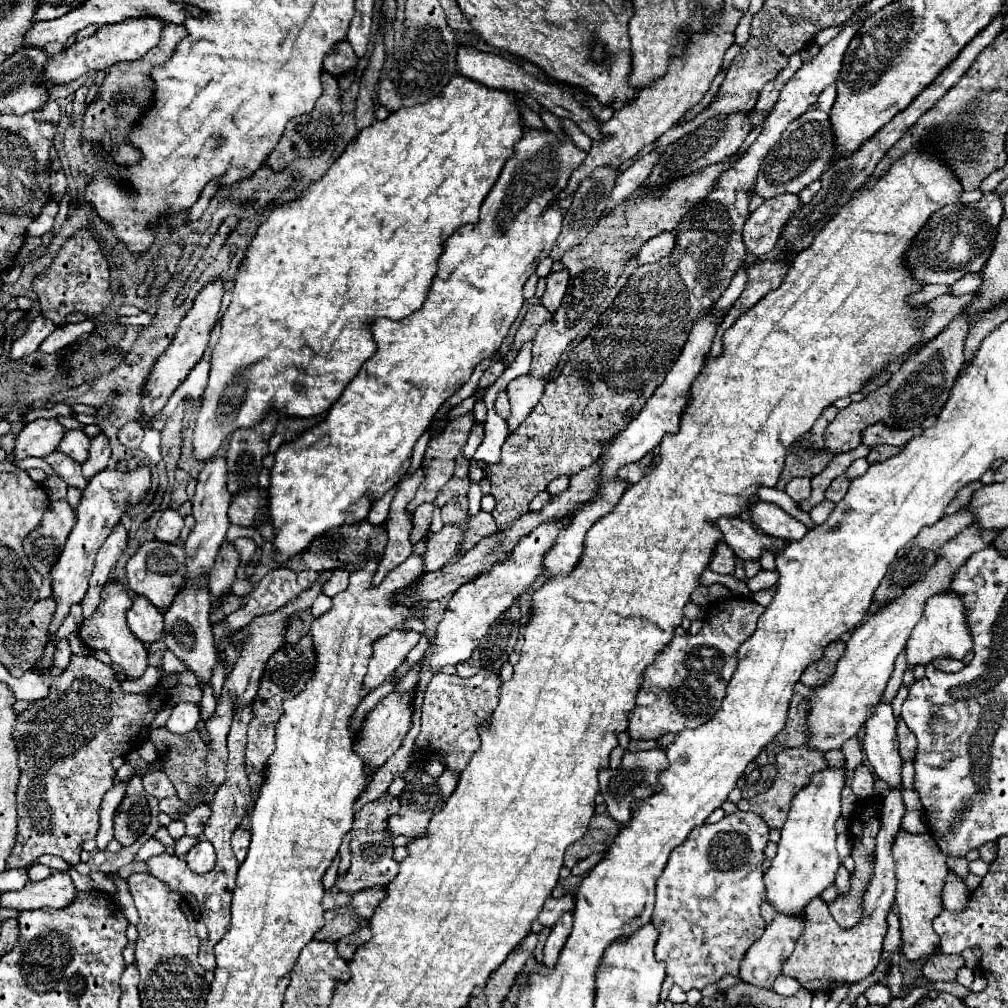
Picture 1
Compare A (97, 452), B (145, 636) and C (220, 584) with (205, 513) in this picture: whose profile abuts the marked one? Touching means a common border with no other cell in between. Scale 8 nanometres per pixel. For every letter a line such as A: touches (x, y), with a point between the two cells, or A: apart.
A: apart
B: touches (163, 623)
C: touches (211, 569)

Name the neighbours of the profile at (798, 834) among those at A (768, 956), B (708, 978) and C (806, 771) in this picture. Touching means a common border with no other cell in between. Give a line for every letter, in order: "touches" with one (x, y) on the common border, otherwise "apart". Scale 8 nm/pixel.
A: touches (789, 915)
B: touches (764, 886)
C: touches (798, 792)

